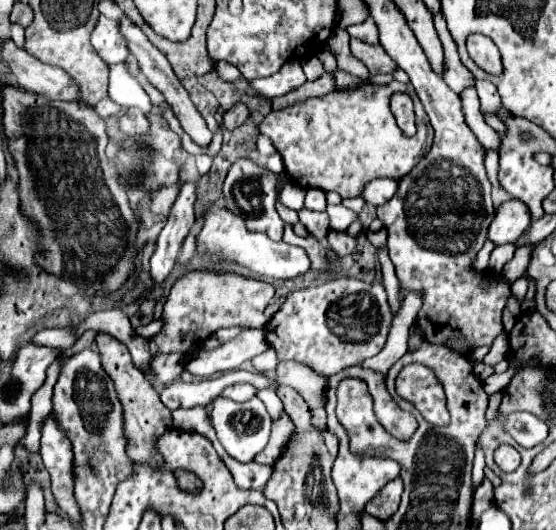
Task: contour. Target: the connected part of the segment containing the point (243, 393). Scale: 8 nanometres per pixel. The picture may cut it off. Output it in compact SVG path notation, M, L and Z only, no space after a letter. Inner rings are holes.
M236 383L236 385L226 387L226 389L220 393L220 397L232 399L232 401L248 401L248 399L254 397L254 393L256 393L256 389L254 389L252 385L248 385L248 383Z

